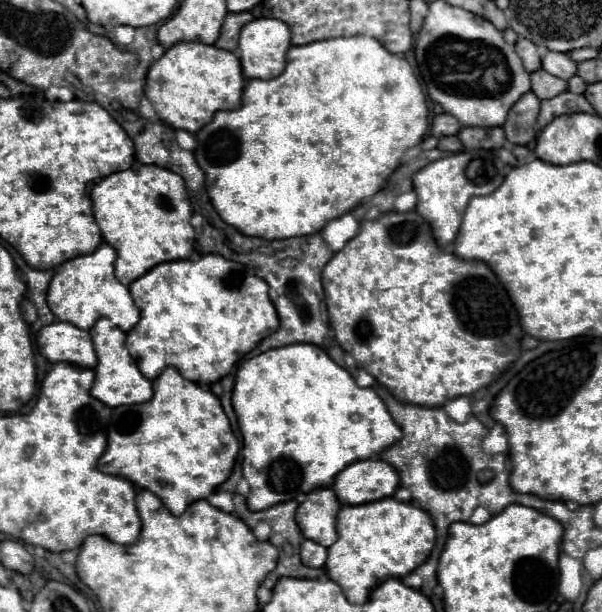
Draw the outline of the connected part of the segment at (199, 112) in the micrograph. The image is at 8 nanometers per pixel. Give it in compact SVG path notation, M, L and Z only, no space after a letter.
M178 42L172 48L168 48L164 52L164 56L158 58L150 66L144 96L152 102L156 114L160 116L160 120L164 124L168 124L172 128L182 128L182 130L188 130L194 134L202 126L206 126L206 122L210 122L210 118L214 118L214 112L238 108L242 90L244 90L244 76L242 76L240 60L236 58L234 52L228 52L228 50L222 50L216 46L208 46L202 42Z

